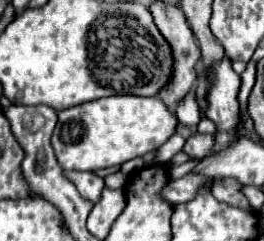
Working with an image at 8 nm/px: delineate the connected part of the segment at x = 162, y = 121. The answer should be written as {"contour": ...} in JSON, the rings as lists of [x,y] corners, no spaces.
{"contour":[[[115,95],[115,97],[105,97],[91,103],[75,105],[59,111],[57,117],[59,121],[55,125],[51,145],[59,165],[65,171],[97,171],[113,165],[123,165],[129,159],[159,149],[175,133],[177,127],[175,115],[157,97],[137,97],[137,95]]]}

